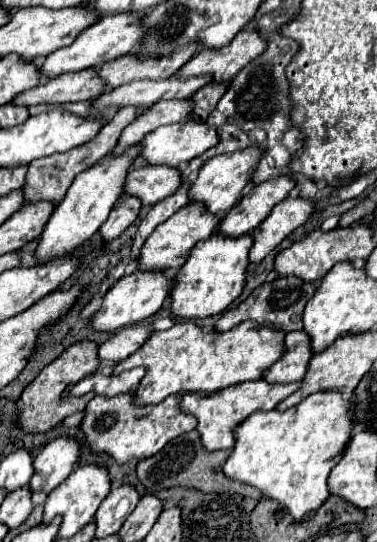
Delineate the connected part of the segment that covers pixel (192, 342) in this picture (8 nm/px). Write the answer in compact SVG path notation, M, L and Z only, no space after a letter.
M184 321L176 323L172 329L154 331L146 339L146 343L136 353L120 361L112 373L118 375L132 367L146 367L146 375L134 391L136 405L162 403L168 395L174 393L214 393L230 385L260 379L262 371L266 371L282 355L284 335L286 333L278 329L252 321L244 321L226 333L204 335L198 325L194 325L192 321Z

